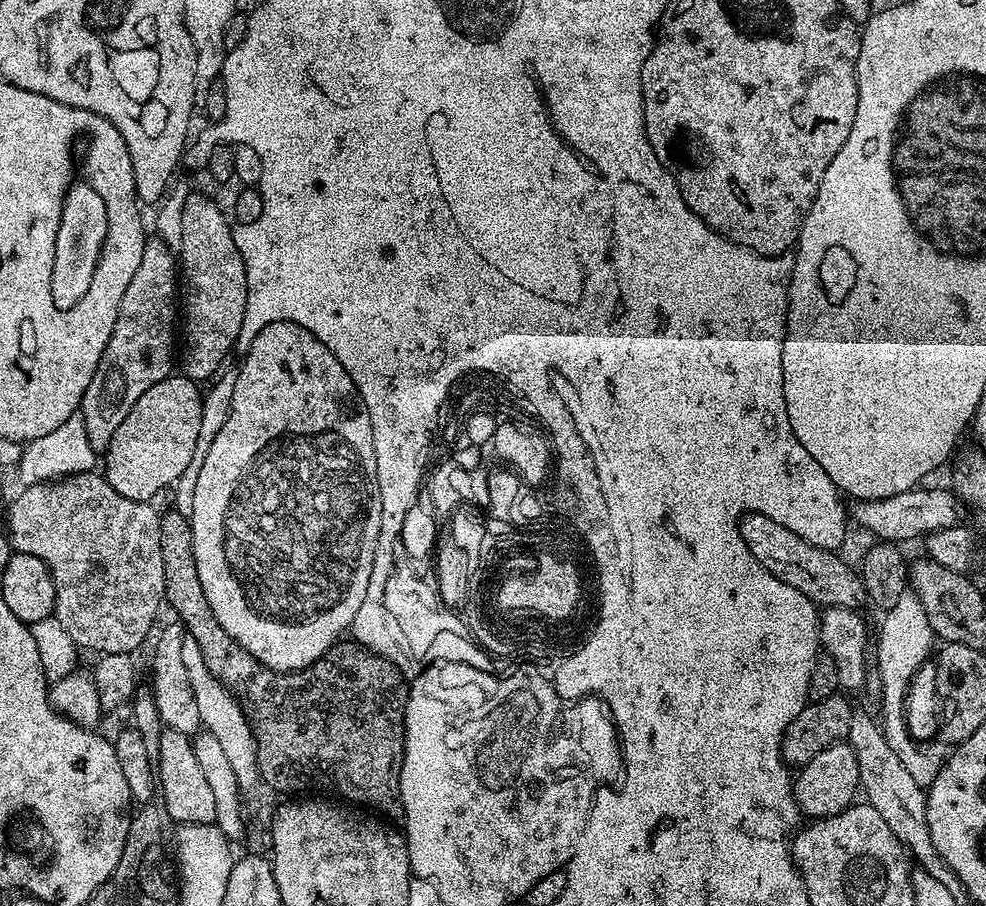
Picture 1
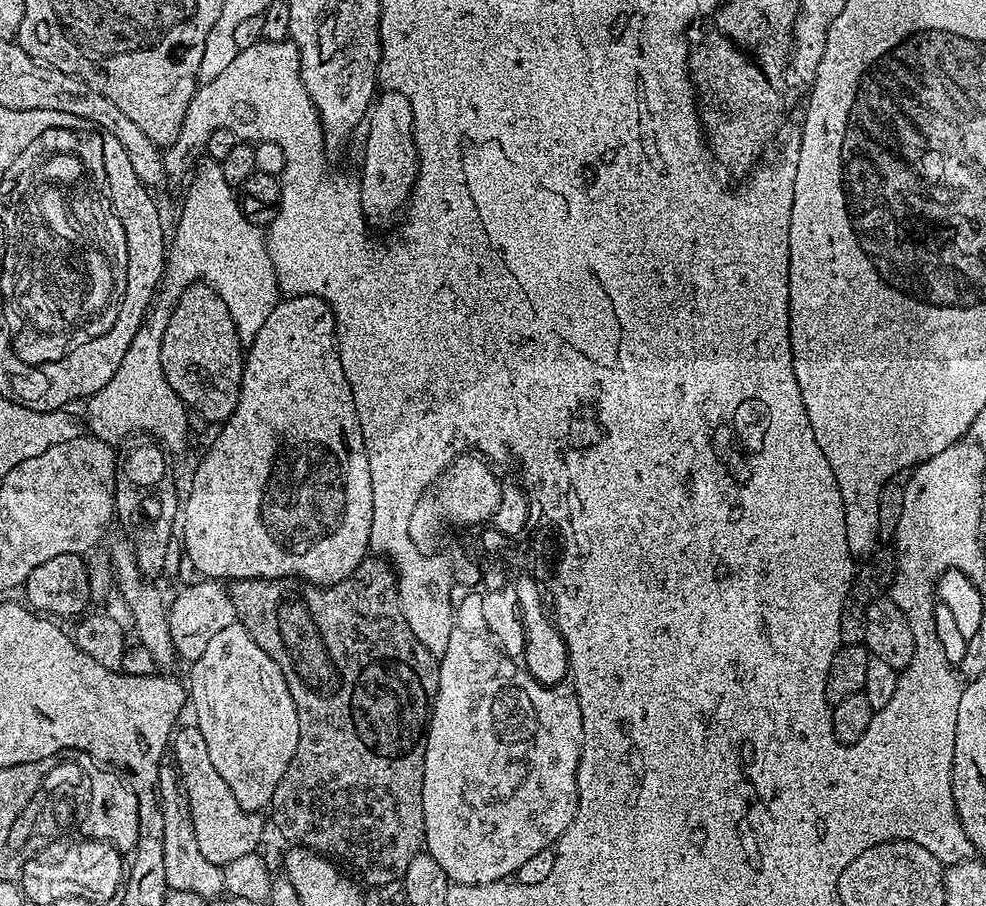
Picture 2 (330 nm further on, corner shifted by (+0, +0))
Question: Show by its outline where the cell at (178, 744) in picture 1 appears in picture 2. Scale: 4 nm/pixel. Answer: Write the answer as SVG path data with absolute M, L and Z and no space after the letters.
M188 722L185 728L180 726L173 731L170 756L173 756L171 759L180 778L180 787L184 789L188 813L194 826L194 838L198 838L198 850L202 850L202 858L223 866L257 851L261 847L260 835L264 832L264 824L266 828L265 817L238 806L238 798L230 794L230 786L226 786L222 774L214 770L206 738L202 738L202 730L198 730L195 723Z

